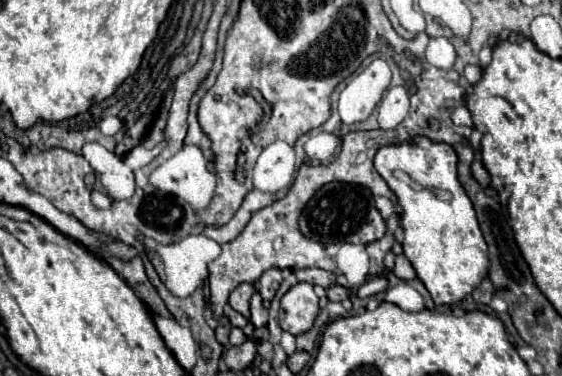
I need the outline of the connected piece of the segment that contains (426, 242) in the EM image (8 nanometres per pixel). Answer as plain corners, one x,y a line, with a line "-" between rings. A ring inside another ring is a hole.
417,135
403,143
383,145
375,155
375,171
385,179
401,205
401,229
403,229
403,255
411,261
417,277
423,281
437,305
451,305
469,295
489,271
487,245
481,235
475,209
457,177
457,153
447,143
435,143
425,135
-
435,191
449,191
449,199
439,197

